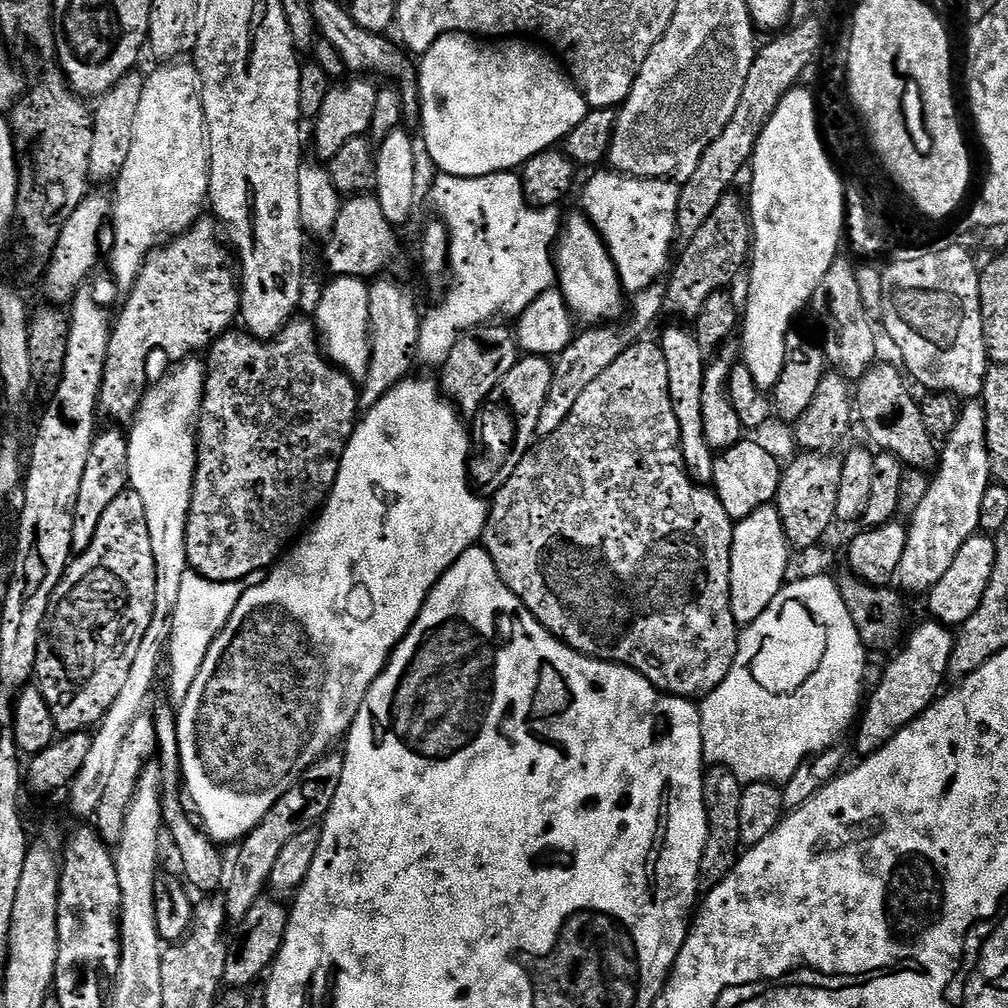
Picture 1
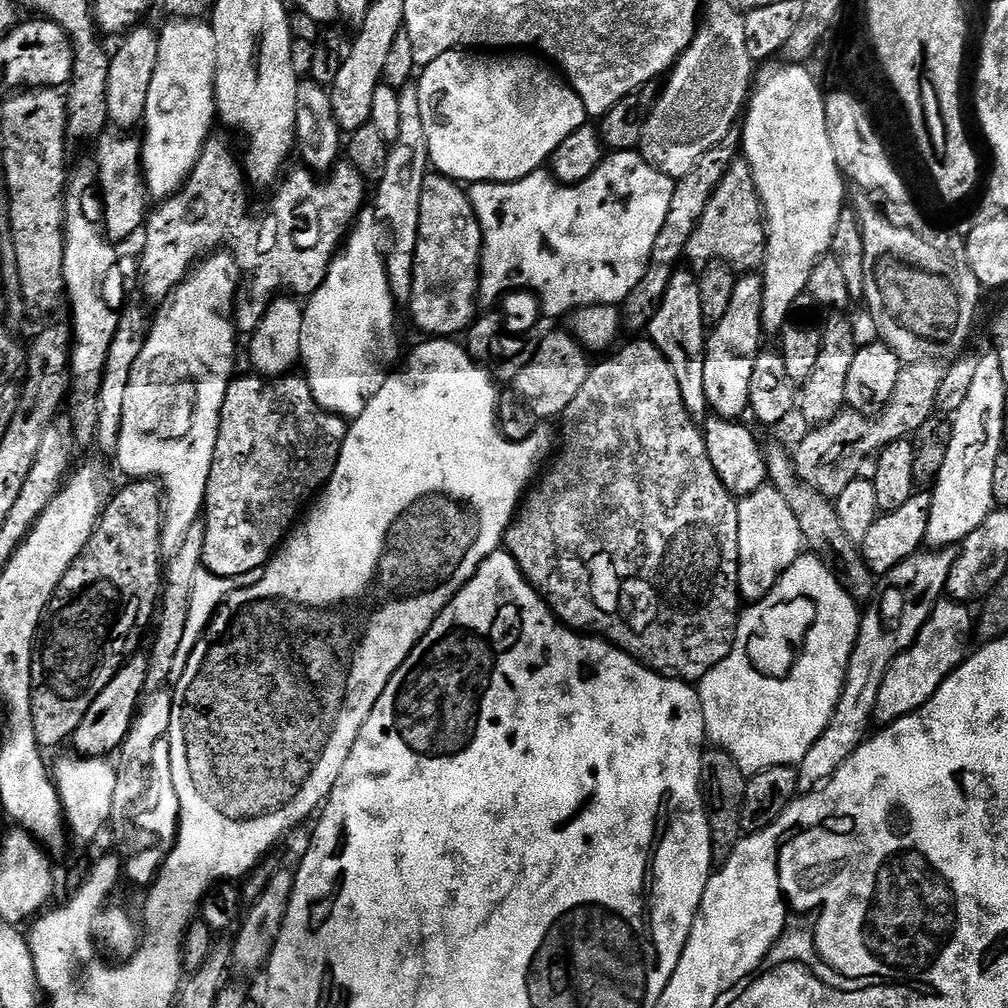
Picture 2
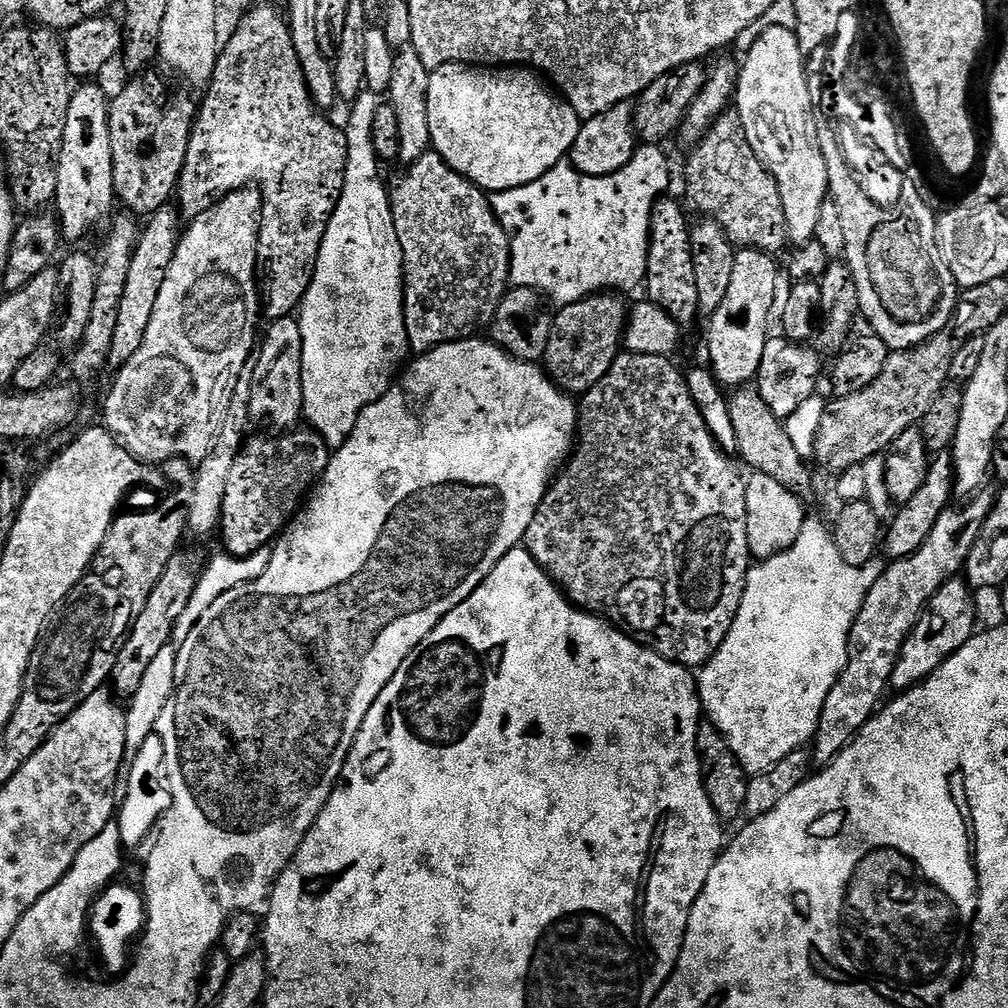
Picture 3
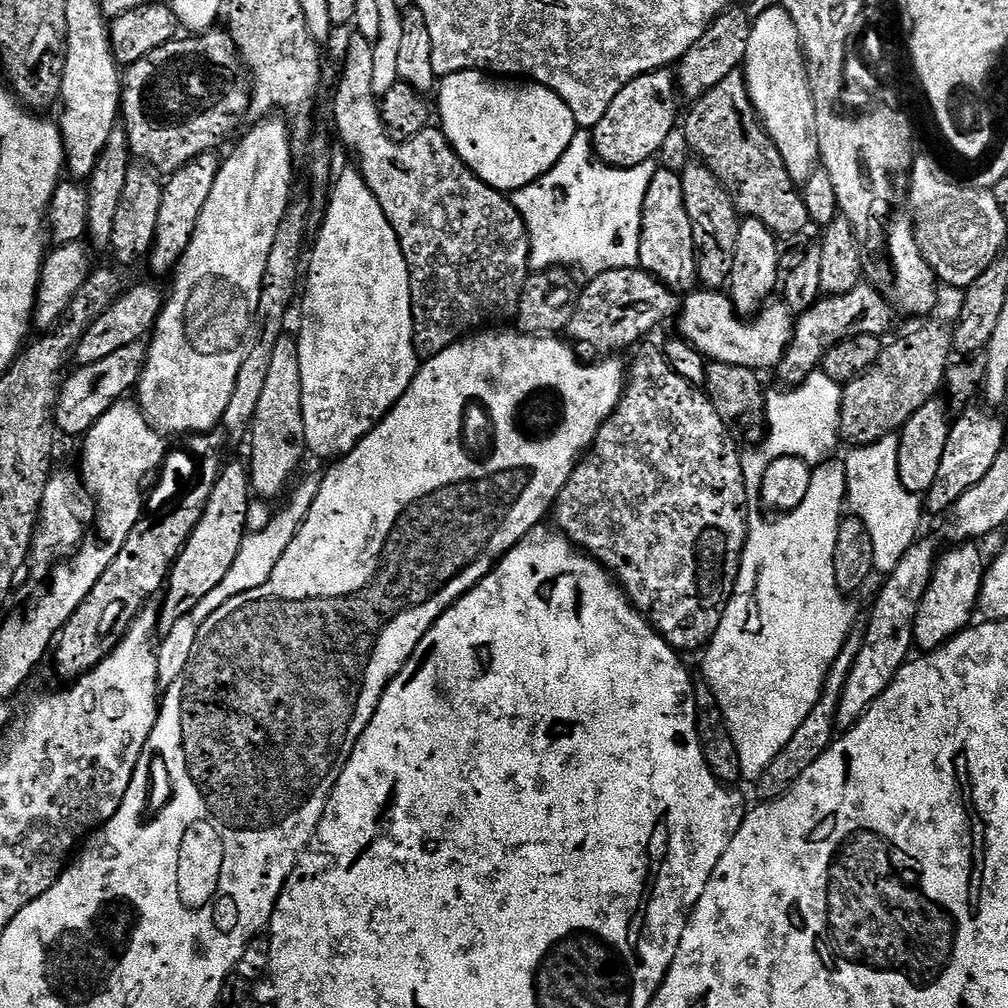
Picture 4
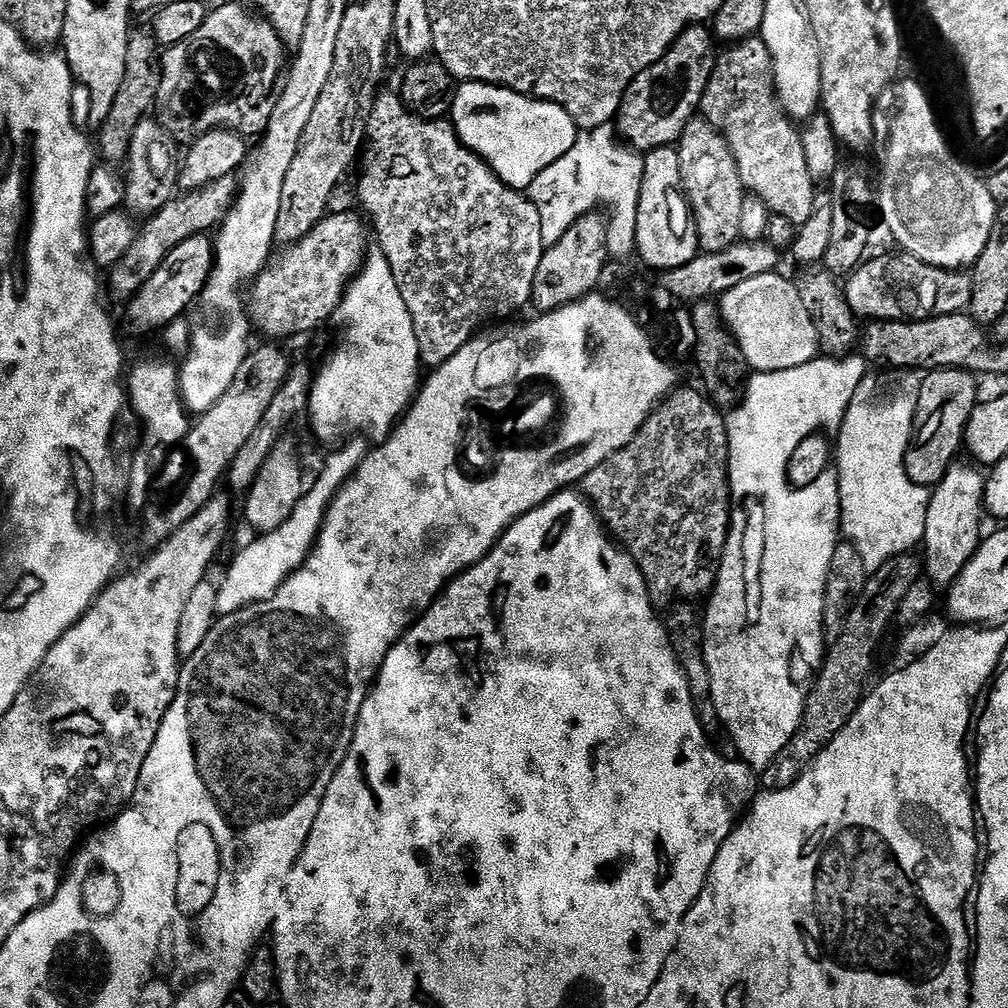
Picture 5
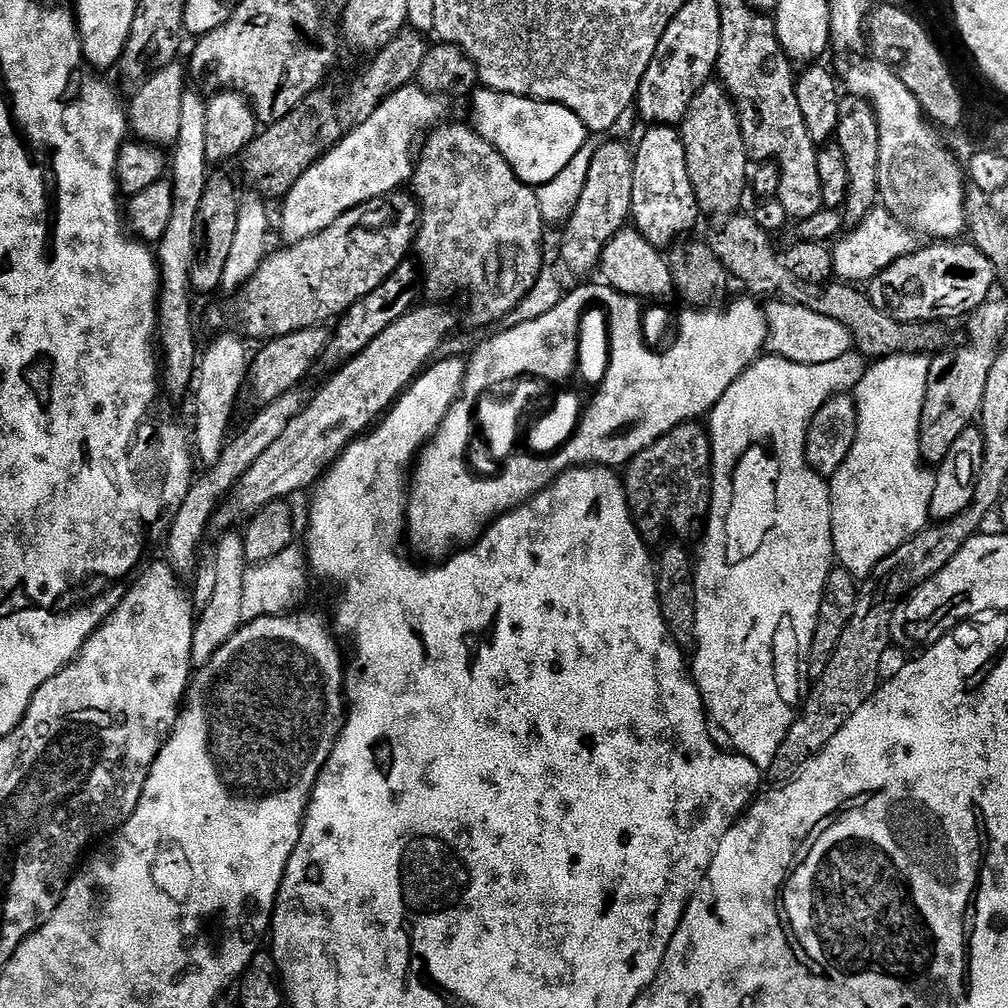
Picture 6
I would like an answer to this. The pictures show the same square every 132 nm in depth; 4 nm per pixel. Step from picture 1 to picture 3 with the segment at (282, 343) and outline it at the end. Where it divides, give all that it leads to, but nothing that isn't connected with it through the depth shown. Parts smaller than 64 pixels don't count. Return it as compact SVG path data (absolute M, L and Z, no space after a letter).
M308 426L301 427L299 430L285 431L277 435L280 436L277 440L271 440L268 436L255 436L244 441L244 448L234 461L226 485L226 498L222 502L218 536L224 539L223 551L231 556L250 556L271 545L280 533L289 527L290 521L299 513L306 497L317 487L320 477L328 468L330 459L328 443Z

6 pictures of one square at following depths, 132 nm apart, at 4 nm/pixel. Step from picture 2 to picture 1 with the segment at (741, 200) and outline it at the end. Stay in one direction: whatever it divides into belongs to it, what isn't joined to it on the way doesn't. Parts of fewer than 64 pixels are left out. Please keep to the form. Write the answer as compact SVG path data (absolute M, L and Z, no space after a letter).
M736 194L724 196L718 210L714 210L714 214L710 214L710 218L702 222L698 234L687 240L683 247L680 257L679 252L675 257L666 280L668 289L666 308L669 313L681 316L684 319L681 321L692 322L698 314L702 314L702 302L706 302L710 294L728 286L740 271L741 273L745 271L749 263L752 251L752 225L745 205L744 208L740 205Z

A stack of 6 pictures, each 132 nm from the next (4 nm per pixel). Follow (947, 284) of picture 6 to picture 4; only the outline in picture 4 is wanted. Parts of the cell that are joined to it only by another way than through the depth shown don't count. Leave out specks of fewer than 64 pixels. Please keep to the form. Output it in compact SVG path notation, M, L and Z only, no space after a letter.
M862 282L854 290L841 296L824 296L810 310L799 313L792 329L792 341L779 364L775 375L780 375L781 385L795 386L801 384L810 374L823 365L824 355L833 348L837 340L848 340L852 336L883 337L883 332L892 328L893 307L878 289L868 282Z

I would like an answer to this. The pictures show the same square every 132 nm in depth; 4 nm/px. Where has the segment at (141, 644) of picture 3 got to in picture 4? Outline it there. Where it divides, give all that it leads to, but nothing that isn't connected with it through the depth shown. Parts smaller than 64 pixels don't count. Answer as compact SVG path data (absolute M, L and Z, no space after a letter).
M225 463L216 477L214 490L210 490L210 498L198 526L194 526L180 557L172 563L172 571L168 573L162 592L164 605L158 608L161 633L168 632L183 616L190 616L198 602L229 573L248 532L248 505L253 496L249 465Z

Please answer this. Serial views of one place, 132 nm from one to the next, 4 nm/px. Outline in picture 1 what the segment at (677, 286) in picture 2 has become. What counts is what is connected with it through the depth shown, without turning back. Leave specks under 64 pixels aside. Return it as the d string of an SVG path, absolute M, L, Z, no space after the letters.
M680 326L684 328L668 328L665 330L661 336L658 336L658 343L662 354L666 354L666 378L670 378L670 402L674 406L674 418L678 418L678 434L680 435L680 449L682 450L682 458L684 459L684 465L688 471L688 477L693 480L698 485L701 486L711 486L714 482L714 466L716 465L717 453L712 451L710 442L706 442L706 434L704 433L702 427L702 382L704 381L704 370L706 367L706 353L702 350L702 346L698 346L696 341L695 331L688 326Z

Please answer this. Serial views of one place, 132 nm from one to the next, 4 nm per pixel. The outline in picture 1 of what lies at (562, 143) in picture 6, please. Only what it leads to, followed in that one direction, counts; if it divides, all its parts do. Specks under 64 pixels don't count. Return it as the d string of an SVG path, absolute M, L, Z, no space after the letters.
M447 32L430 50L423 53L418 64L418 79L420 81L420 118L419 127L424 127L424 148L428 151L428 156L440 167L439 171L445 176L465 176L474 178L475 176L485 176L495 172L510 172L519 169L534 154L544 152L547 148L559 145L564 137L586 118L590 111L588 103L584 101L584 96L579 88L572 83L569 73L551 55L547 56L540 48L535 48L532 44L523 44L520 38L500 38L495 42L485 42L475 35L466 32Z

